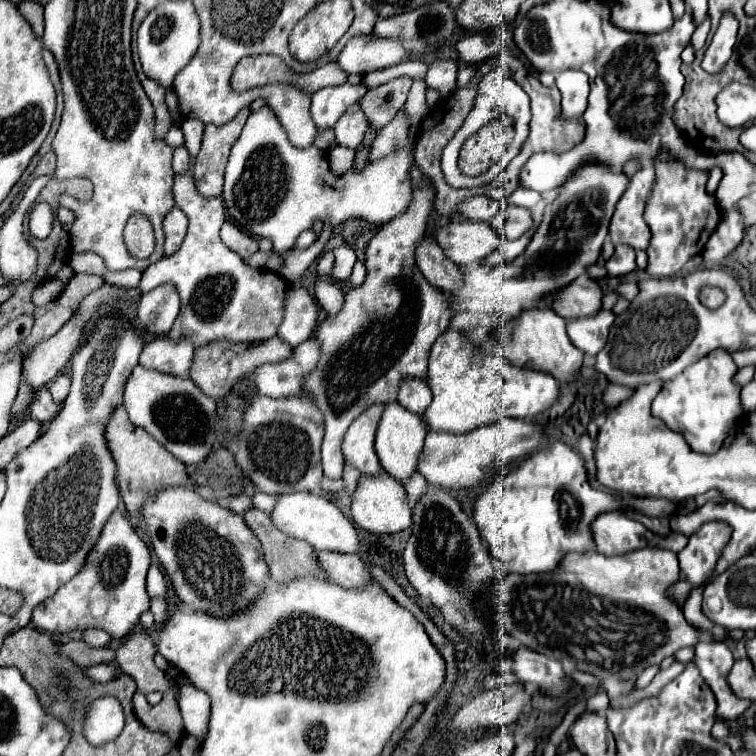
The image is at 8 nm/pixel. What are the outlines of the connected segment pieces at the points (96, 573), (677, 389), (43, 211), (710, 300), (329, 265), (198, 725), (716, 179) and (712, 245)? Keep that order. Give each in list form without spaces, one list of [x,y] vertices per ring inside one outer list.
[[[116,510],[106,522],[82,570],[60,586],[54,596],[36,606],[32,626],[56,634],[64,634],[60,630],[86,630],[90,626],[110,632],[112,638],[128,636],[136,620],[150,608],[150,598],[146,594],[146,572],[150,562],[148,546],[136,534],[130,520]]]
[[[712,350],[708,356],[700,358],[696,364],[688,366],[674,380],[666,382],[652,402],[652,416],[660,418],[670,430],[688,432],[688,444],[694,450],[712,454],[722,448],[728,428],[740,418],[744,420],[744,410],[740,406],[740,386],[732,382],[736,364],[726,350]]]
[[[40,202],[30,214],[30,232],[34,238],[46,238],[52,230],[54,212],[48,202]]]
[[[704,288],[702,294],[700,294],[700,300],[706,302],[706,306],[720,306],[720,302],[724,302],[724,292],[722,290],[716,290],[716,288]]]
[[[324,252],[318,260],[318,276],[330,276],[334,268],[334,252]]]
[[[180,686],[180,710],[186,734],[194,736],[202,744],[208,734],[208,718],[210,718],[208,694],[192,686]]]
[[[712,168],[712,170],[708,170],[708,182],[706,182],[706,188],[708,188],[708,194],[716,194],[716,190],[718,190],[718,184],[720,184],[720,180],[722,180],[722,176],[724,176],[724,172],[722,172],[722,168]]]
[[[732,210],[732,212],[728,212],[728,216],[722,218],[720,226],[708,240],[708,244],[702,252],[704,264],[712,266],[714,262],[730,256],[738,248],[742,236],[744,236],[744,226],[740,224],[740,212]]]

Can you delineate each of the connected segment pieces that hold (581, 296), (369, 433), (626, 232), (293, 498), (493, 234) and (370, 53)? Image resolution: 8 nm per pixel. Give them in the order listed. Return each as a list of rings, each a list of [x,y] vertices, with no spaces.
[[[580,276],[576,282],[564,288],[564,294],[554,292],[550,298],[552,310],[562,318],[588,318],[596,316],[602,310],[602,288],[592,276]]]
[[[376,402],[364,410],[348,428],[342,444],[344,458],[354,464],[362,474],[378,474],[382,470],[380,460],[374,452],[374,434],[382,418],[384,404]]]
[[[642,164],[642,168],[632,176],[626,192],[616,204],[616,212],[610,222],[610,240],[614,246],[628,244],[634,250],[646,250],[650,242],[650,228],[642,214],[650,192],[654,188],[656,174],[654,164]]]
[[[310,492],[282,494],[272,512],[272,522],[276,522],[276,526],[284,534],[288,534],[296,540],[304,540],[310,546],[314,546],[316,550],[340,552],[340,554],[356,554],[360,550],[360,538],[358,538],[358,532],[356,532],[352,520],[346,518],[340,512],[340,508],[334,502],[326,500],[324,496],[316,496]]]
[[[460,220],[436,230],[436,242],[452,262],[458,266],[470,266],[484,260],[494,248],[498,248],[502,234],[488,222]]]
[[[370,34],[368,38],[352,38],[340,52],[336,64],[346,74],[368,74],[372,70],[382,70],[408,60],[408,52],[410,50],[400,40]]]

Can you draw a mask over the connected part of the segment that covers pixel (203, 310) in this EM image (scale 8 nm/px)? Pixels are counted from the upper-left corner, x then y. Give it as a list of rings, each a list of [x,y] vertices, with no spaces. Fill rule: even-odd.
[[[190,174],[174,178],[176,206],[188,216],[188,234],[182,246],[168,258],[148,266],[140,280],[140,290],[150,292],[156,284],[170,282],[180,294],[180,314],[168,332],[172,340],[188,340],[194,348],[214,340],[228,340],[234,344],[262,342],[276,336],[284,318],[284,302],[290,284],[276,272],[264,268],[250,268],[244,260],[224,246],[220,240],[220,226],[226,220],[224,202],[220,198],[204,198],[198,194]]]

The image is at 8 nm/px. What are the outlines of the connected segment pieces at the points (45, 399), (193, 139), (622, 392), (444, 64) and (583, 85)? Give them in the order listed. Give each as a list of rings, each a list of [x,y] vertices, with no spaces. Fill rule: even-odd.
[[[42,388],[36,392],[36,398],[32,400],[32,404],[28,408],[28,418],[40,418],[44,422],[44,420],[54,418],[60,410],[62,410],[62,406],[52,402],[48,388]]]
[[[186,118],[186,120],[182,120],[180,128],[182,128],[184,138],[186,138],[184,146],[188,148],[190,156],[194,158],[198,154],[198,150],[200,150],[200,140],[202,140],[202,134],[204,134],[204,124],[194,120],[194,118]]]
[[[610,384],[604,392],[604,402],[606,406],[614,406],[618,402],[624,402],[624,398],[630,398],[634,394],[634,388],[630,386],[624,386],[624,384]]]
[[[436,60],[430,64],[426,74],[426,86],[438,90],[442,96],[448,96],[456,90],[456,64],[452,60]]]
[[[564,70],[556,74],[556,86],[562,94],[562,112],[564,120],[582,120],[582,114],[588,106],[588,76],[580,70]]]

